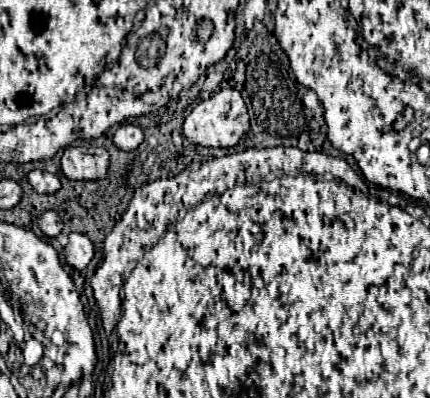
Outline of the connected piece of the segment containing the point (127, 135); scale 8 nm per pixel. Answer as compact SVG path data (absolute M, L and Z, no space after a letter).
M121 124L113 136L113 144L119 150L135 150L143 142L143 130L133 124Z

